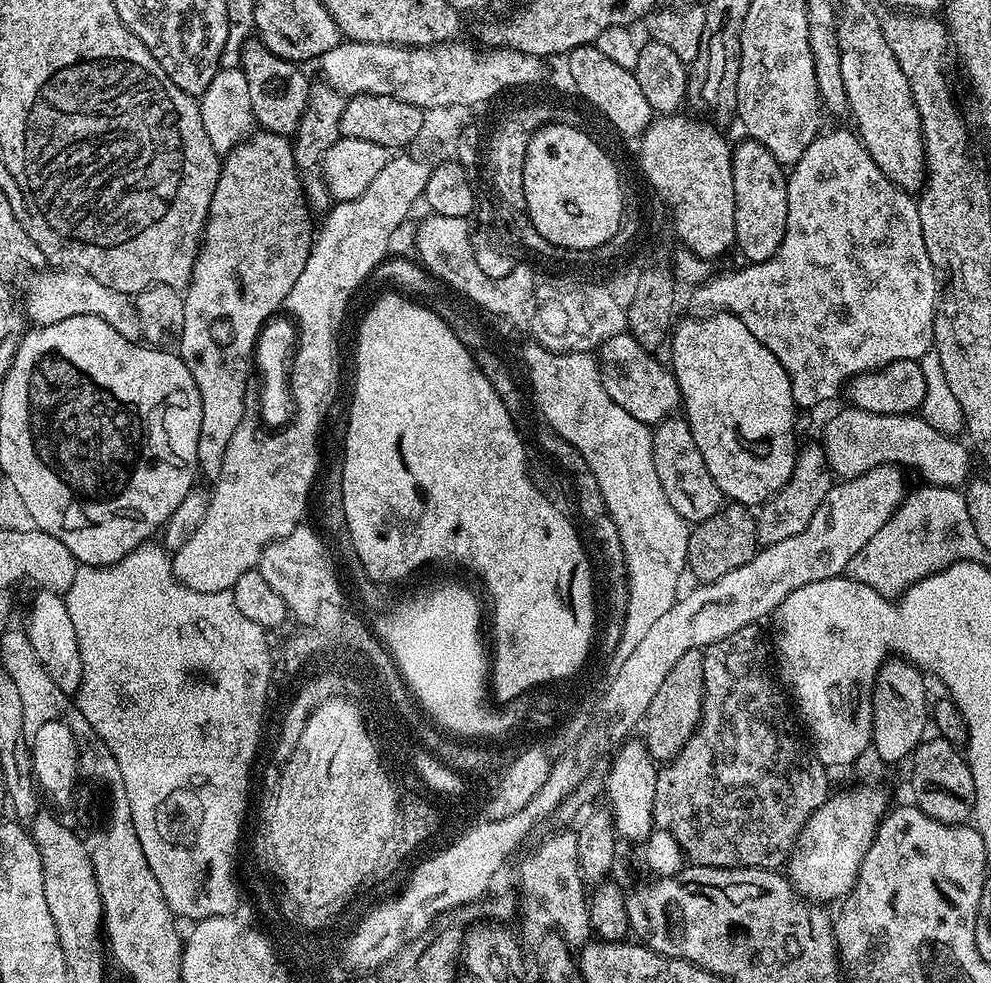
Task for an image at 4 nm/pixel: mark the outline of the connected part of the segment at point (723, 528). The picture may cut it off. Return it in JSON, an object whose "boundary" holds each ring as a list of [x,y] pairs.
{"boundary":[[[729,503],[714,518],[703,520],[688,533],[688,568],[700,582],[717,580],[738,566],[746,566],[757,551],[756,518],[742,504]]]}

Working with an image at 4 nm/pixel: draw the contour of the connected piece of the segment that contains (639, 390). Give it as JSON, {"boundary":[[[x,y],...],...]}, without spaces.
{"boundary":[[[627,330],[605,339],[598,348],[600,385],[618,406],[622,406],[622,410],[626,410],[626,414],[630,414],[630,418],[638,418],[638,422],[649,426],[669,419],[682,404],[680,387],[671,367],[664,365],[663,368],[656,359]]]}

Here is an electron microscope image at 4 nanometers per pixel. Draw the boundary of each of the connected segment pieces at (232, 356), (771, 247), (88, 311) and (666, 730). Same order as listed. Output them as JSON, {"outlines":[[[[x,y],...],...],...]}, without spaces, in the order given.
{"outlines":[[[[256,130],[247,138],[240,141],[231,152],[223,157],[220,165],[220,177],[218,186],[214,190],[214,198],[210,202],[208,221],[204,223],[202,233],[202,247],[196,253],[196,261],[192,267],[192,281],[188,284],[184,297],[184,325],[178,337],[178,355],[186,362],[190,374],[194,374],[194,382],[198,386],[198,394],[202,398],[202,426],[198,434],[198,468],[208,478],[214,478],[222,470],[222,462],[226,454],[226,446],[230,446],[230,438],[234,438],[234,430],[246,418],[244,412],[244,395],[248,392],[248,371],[253,371],[253,352],[255,342],[259,336],[260,328],[271,316],[277,315],[284,308],[284,299],[290,290],[294,290],[294,282],[298,282],[298,274],[302,274],[302,266],[306,266],[306,258],[312,249],[314,239],[313,213],[308,207],[308,201],[304,198],[304,188],[300,185],[300,172],[296,169],[296,159],[292,153],[292,140],[287,136],[279,136],[276,132]]],[[[744,138],[744,141],[738,143],[732,150],[732,169],[734,170],[734,230],[736,231],[735,247],[740,248],[740,252],[745,256],[748,264],[761,264],[766,262],[778,250],[778,246],[782,246],[782,238],[786,234],[786,214],[788,213],[788,178],[786,175],[785,165],[778,162],[778,158],[774,158],[774,154],[770,154],[770,150],[766,150],[766,146],[762,142],[751,138]]],[[[40,270],[27,277],[28,289],[24,292],[24,300],[22,296],[22,311],[33,325],[53,324],[75,316],[97,316],[102,318],[102,322],[114,326],[122,338],[134,341],[141,339],[136,301],[129,293],[110,290],[110,286],[102,286],[98,278],[90,278],[90,274],[85,272],[48,271]]],[[[701,649],[687,651],[674,662],[673,669],[666,674],[665,681],[658,686],[653,701],[647,707],[642,722],[642,740],[649,754],[656,762],[667,763],[681,752],[682,746],[689,741],[701,718],[701,702],[704,697],[705,678],[703,677],[704,656]]]]}

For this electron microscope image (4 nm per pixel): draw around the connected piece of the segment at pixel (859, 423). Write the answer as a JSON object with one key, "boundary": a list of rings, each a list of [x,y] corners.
{"boundary":[[[847,407],[829,418],[822,439],[828,467],[837,477],[851,478],[881,466],[899,466],[904,470],[913,468],[928,486],[959,489],[969,483],[968,471],[972,468],[973,457],[970,452],[968,457],[957,437],[934,430],[919,414],[888,415]]]}

